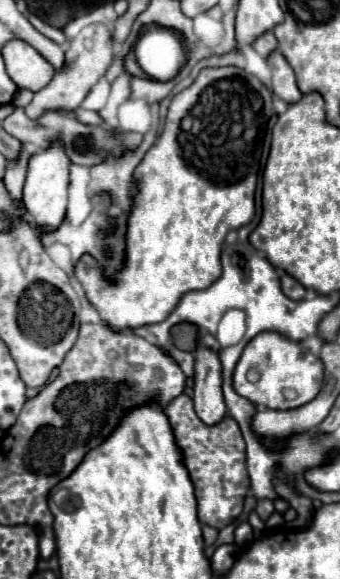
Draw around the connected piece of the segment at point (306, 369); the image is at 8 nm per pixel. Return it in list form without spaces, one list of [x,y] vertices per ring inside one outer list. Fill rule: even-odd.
[[[261,332],[243,350],[235,374],[235,392],[253,404],[265,404],[273,410],[299,408],[311,402],[323,386],[323,364],[321,358],[311,354],[303,344],[289,340],[281,332]]]

